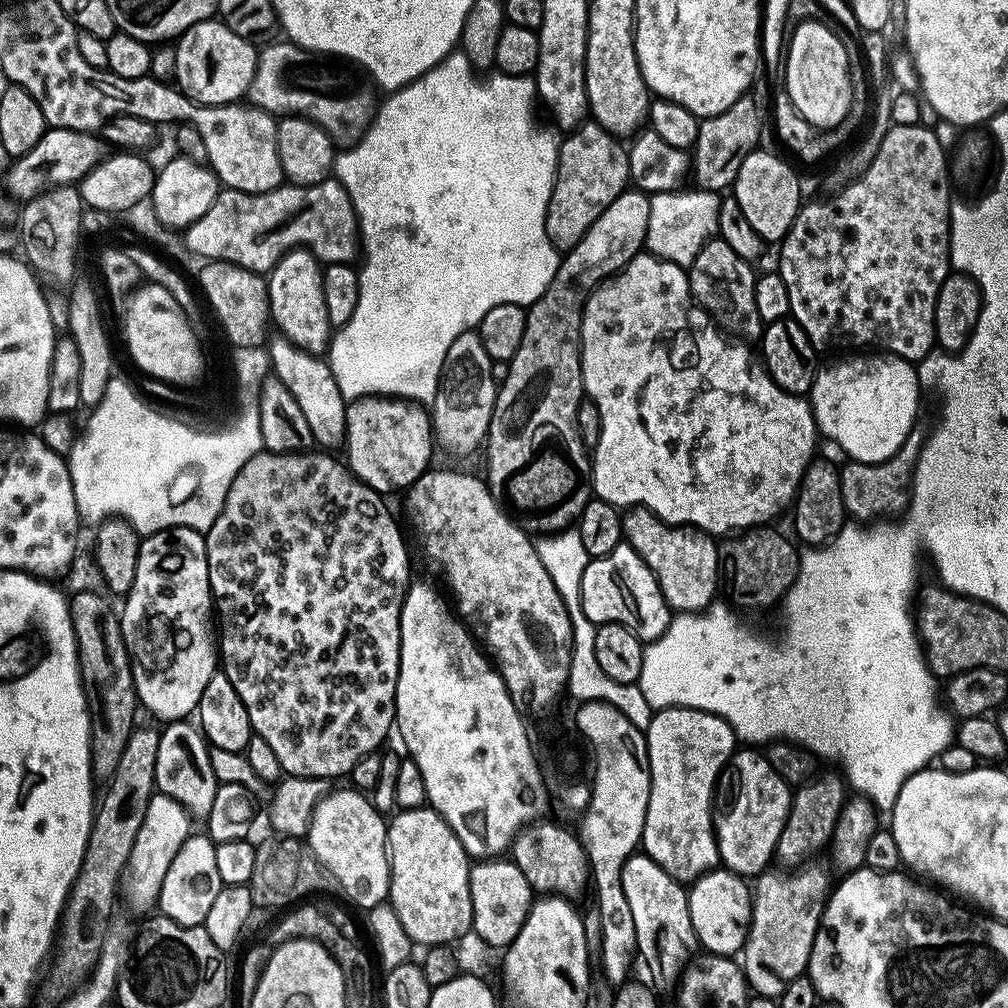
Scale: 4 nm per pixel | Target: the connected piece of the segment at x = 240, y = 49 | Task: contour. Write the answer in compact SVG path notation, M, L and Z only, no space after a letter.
M219 18L203 20L187 28L175 41L175 83L200 105L235 104L247 93L254 78L258 48L249 37L234 34Z

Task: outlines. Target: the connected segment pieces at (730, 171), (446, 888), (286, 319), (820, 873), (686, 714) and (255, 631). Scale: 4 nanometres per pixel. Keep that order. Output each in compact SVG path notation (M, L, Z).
M745 94L738 98L738 102L734 102L734 106L722 114L701 119L700 133L694 145L694 163L690 168L691 175L696 175L695 187L717 194L731 189L735 185L740 163L746 154L757 151L759 144L756 143L759 140L760 108L751 100L751 95Z
M430 806L400 810L391 819L387 821L388 865L390 866L390 890L387 903L392 905L394 914L398 914L413 945L448 946L453 943L451 940L469 935L472 932L472 899L468 877L470 857L462 842L458 842L454 830L450 830L447 822Z
M294 248L267 273L268 310L273 325L281 328L283 339L313 354L327 349L334 329L326 318L326 297L322 295L322 265L306 248Z
M797 867L793 876L779 876L773 870L765 870L755 877L752 921L748 941L742 949L744 976L755 995L779 998L786 982L805 975L810 950L815 945L816 932L830 896L827 870L808 867Z
M662 708L653 711L652 721L646 729L648 737L647 769L650 774L650 802L646 806L646 822L642 830L643 855L649 856L670 878L680 884L691 885L699 876L720 864L720 851L716 845L714 827L714 797L718 777L724 771L738 741L732 727L722 718L697 708Z
M262 450L238 470L230 490L226 494L226 502L214 518L214 526L206 533L205 548L206 559L209 564L209 585L212 588L212 598L214 601L214 612L218 617L218 643L219 643L219 663L226 678L230 678L234 690L238 690L238 698L242 698L242 706L246 706L246 714L252 723L252 731L255 735L261 736L272 749L280 763L281 773L289 776L308 776L311 780L328 780L332 776L347 777L351 773L353 766L366 754L377 751L380 743L388 736L388 731L393 731L396 723L396 687L398 686L398 670L400 669L400 615L402 614L402 602L404 594L408 590L410 577L408 577L408 548L404 545L404 536L400 533L400 528L396 525L396 520L392 517L392 512L388 509L388 504L381 493L376 492L369 484L362 483L359 478L352 475L343 463L335 460L335 455L329 454L324 450L301 450L296 452L270 452Z

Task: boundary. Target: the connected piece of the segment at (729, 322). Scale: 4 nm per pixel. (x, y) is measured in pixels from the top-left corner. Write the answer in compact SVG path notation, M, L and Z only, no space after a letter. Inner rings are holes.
M713 238L702 246L698 258L694 258L687 273L693 301L699 307L701 304L722 327L737 332L740 335L737 337L748 342L761 339L762 321L758 314L758 306L754 306L757 273L753 265L738 258L738 254L734 254L734 250L730 250L730 246L726 246L724 240Z

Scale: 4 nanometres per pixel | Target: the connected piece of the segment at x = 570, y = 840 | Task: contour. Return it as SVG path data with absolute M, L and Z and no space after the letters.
M533 823L521 831L512 842L511 859L530 882L533 893L577 898L576 896L583 894L584 887L588 888L590 884L588 853L584 851L575 831L567 832L556 824L544 823Z

